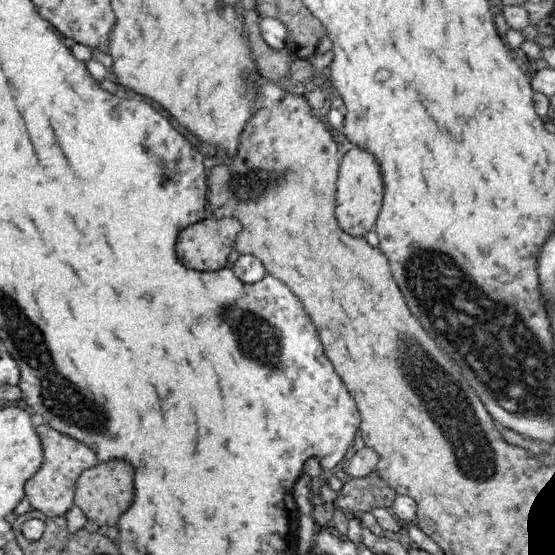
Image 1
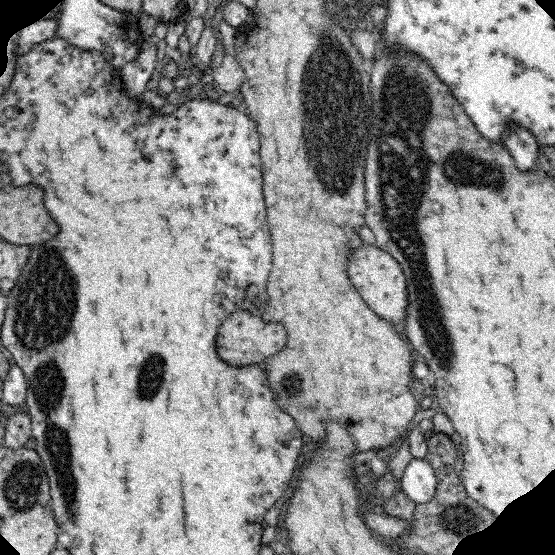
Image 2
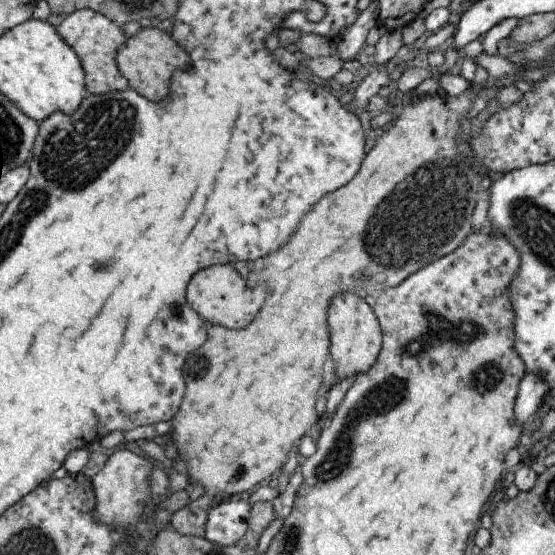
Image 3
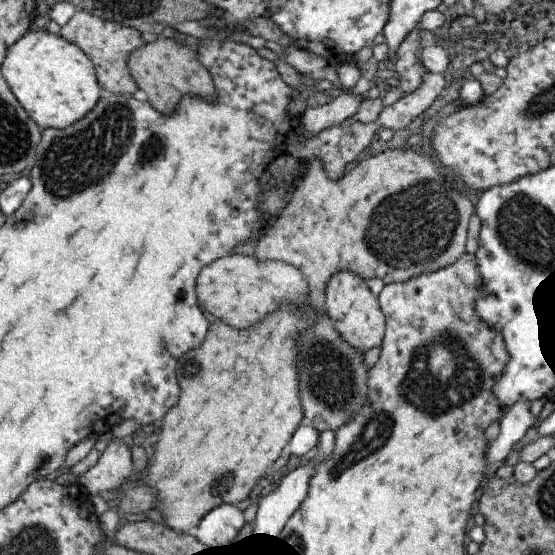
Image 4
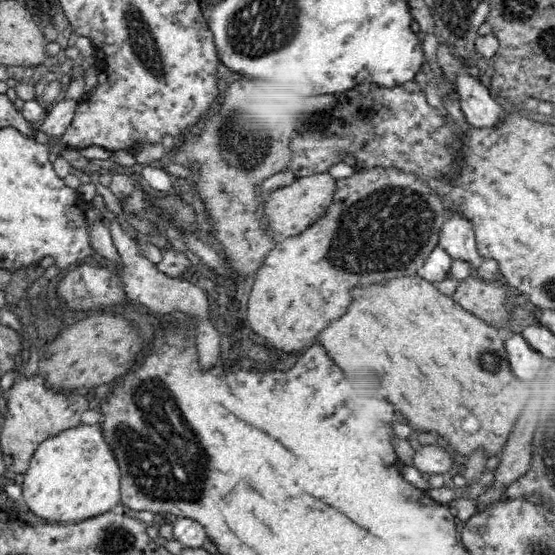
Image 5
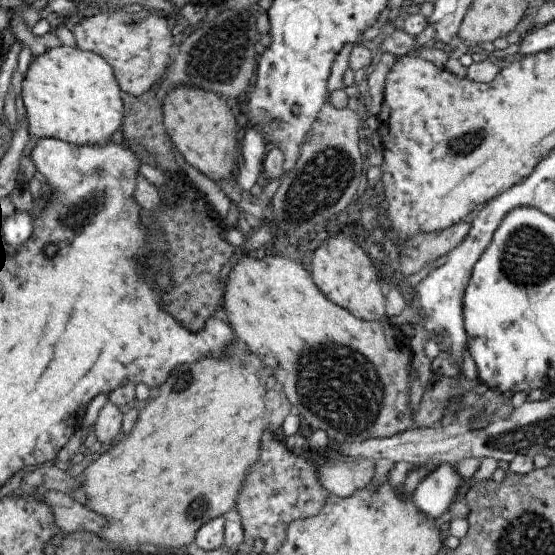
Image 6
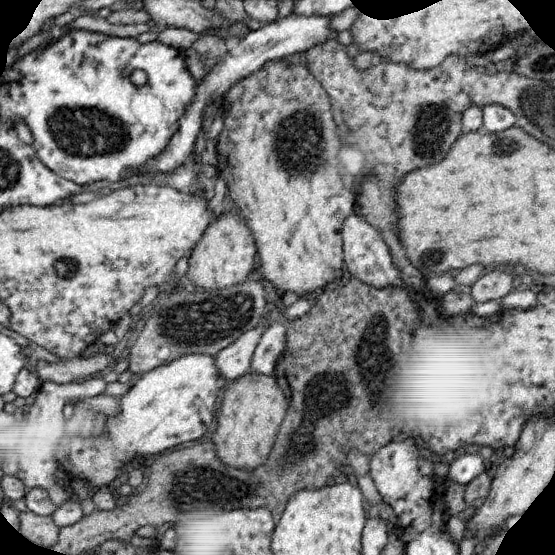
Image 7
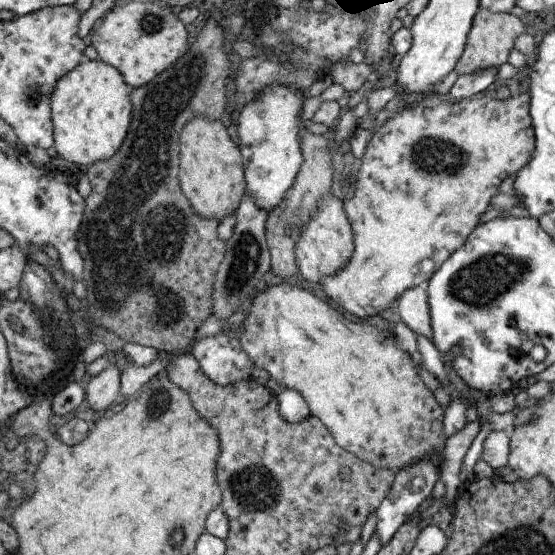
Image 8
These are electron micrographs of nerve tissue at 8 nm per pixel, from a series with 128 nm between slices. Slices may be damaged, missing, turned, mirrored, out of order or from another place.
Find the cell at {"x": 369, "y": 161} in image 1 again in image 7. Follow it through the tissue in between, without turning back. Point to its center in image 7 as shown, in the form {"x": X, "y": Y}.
{"x": 224, "y": 257}

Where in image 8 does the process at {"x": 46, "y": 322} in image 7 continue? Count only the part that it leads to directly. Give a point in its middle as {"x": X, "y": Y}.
{"x": 427, "y": 175}

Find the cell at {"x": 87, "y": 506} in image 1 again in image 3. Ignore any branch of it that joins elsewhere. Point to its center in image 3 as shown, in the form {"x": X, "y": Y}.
{"x": 146, "y": 59}

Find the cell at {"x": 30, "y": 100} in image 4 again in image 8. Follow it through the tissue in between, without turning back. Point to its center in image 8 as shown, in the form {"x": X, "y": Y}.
{"x": 90, "y": 108}

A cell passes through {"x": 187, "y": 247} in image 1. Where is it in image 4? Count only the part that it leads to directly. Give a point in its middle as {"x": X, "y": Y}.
{"x": 238, "y": 292}

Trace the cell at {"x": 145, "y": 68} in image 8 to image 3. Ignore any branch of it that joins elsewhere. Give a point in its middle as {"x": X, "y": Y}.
{"x": 94, "y": 39}

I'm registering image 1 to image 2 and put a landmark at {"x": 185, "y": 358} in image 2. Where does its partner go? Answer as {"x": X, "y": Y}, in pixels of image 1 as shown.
{"x": 154, "y": 273}

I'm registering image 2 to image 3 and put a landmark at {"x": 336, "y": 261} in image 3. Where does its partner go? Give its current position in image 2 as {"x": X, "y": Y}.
{"x": 308, "y": 225}

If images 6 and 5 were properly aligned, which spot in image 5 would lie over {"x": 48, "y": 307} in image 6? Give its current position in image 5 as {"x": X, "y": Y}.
{"x": 289, "y": 509}

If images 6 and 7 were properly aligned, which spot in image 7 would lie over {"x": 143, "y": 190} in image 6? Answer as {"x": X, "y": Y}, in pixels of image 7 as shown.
{"x": 326, "y": 431}

